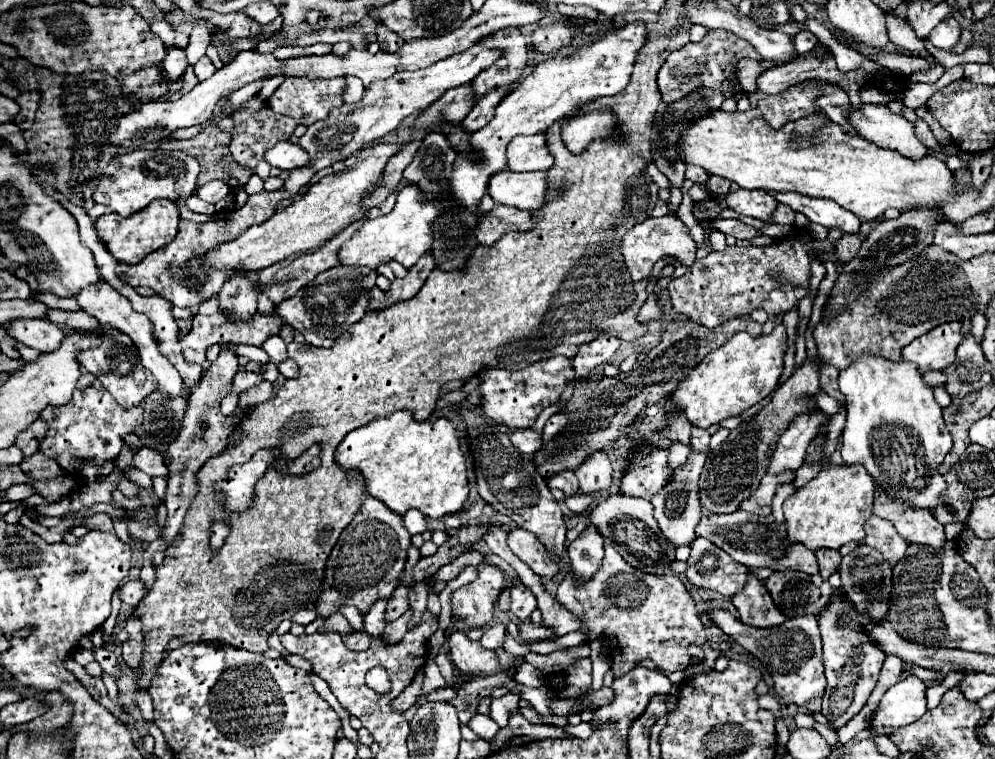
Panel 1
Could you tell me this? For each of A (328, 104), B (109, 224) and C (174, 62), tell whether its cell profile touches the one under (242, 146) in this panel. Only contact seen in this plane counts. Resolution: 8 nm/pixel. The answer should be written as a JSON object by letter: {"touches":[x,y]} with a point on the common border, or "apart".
{"A":{"touches":[281,114]},"B":"apart","C":"apart"}

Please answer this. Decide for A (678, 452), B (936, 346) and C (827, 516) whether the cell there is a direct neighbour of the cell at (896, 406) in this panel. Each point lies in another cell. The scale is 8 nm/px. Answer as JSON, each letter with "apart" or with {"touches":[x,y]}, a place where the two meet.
{"A":"apart","B":{"touches":[914,363]},"C":{"touches":[863,467]}}

